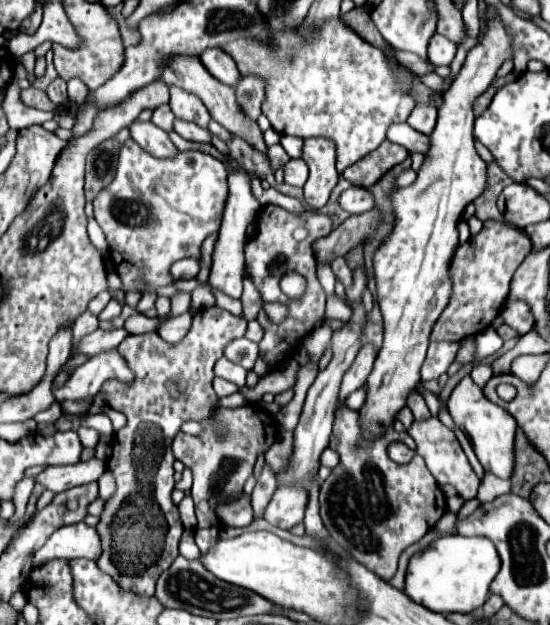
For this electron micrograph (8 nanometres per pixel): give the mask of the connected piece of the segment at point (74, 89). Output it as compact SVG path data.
M73 77L73 79L67 81L67 87L69 87L69 99L73 99L75 103L81 105L81 101L87 97L87 87L85 87L85 83L83 83L81 79Z

